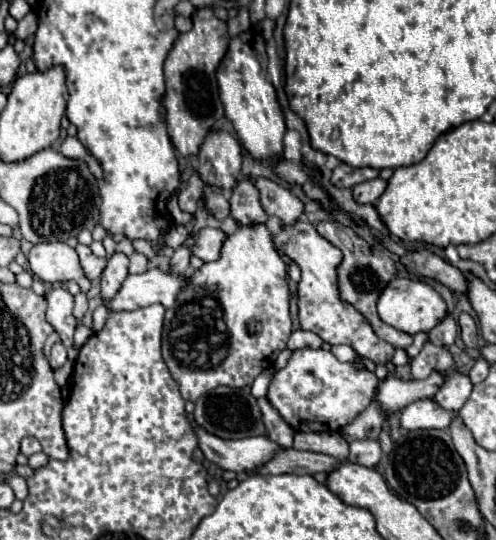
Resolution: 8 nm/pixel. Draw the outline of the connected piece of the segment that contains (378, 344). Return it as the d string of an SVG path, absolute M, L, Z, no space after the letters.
M302 216L294 226L288 226L278 236L274 236L274 242L302 270L302 278L298 282L298 318L302 330L318 334L330 346L348 344L360 358L372 360L374 364L390 362L396 348L390 346L386 340L380 340L374 334L372 326L366 322L366 318L362 318L362 314L358 314L354 306L338 298L338 262L342 262L342 252L334 244L326 242L326 238L316 232L316 228L308 222L306 216Z

